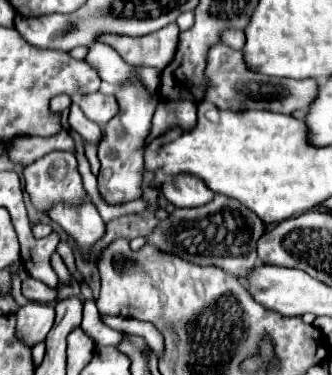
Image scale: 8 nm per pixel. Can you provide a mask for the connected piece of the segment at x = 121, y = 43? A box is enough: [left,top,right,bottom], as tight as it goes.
[96,24,178,70]

